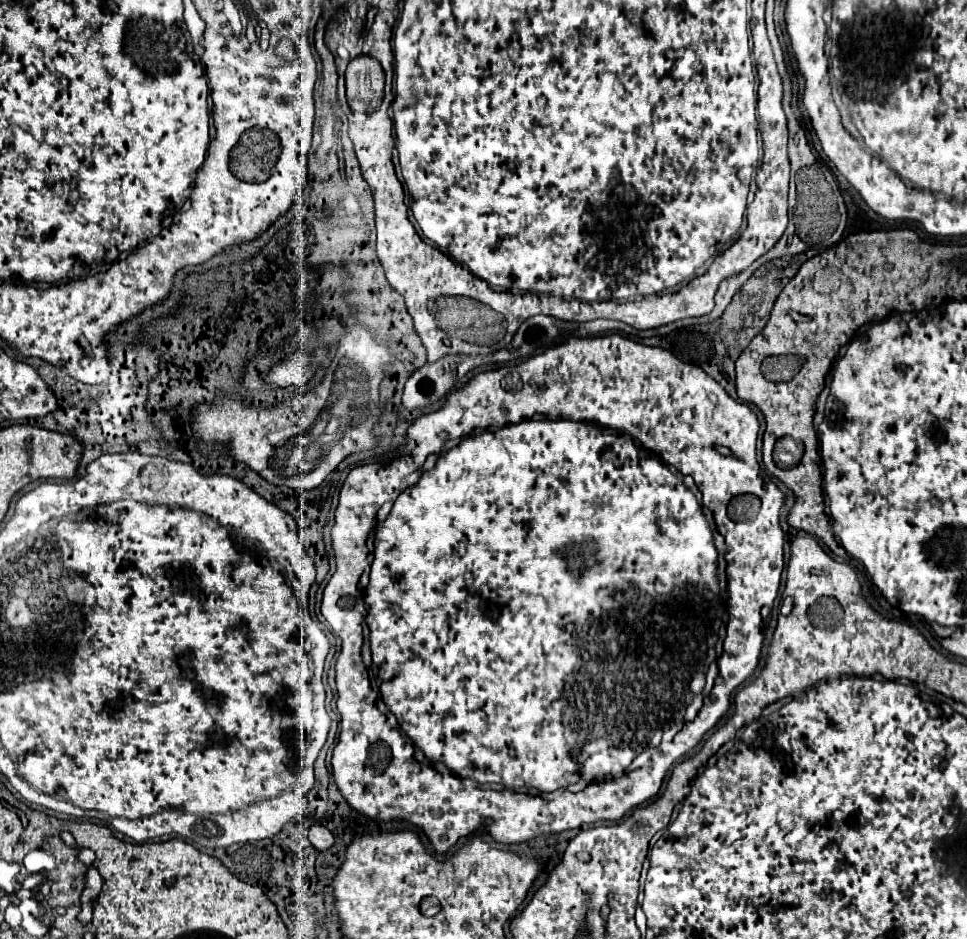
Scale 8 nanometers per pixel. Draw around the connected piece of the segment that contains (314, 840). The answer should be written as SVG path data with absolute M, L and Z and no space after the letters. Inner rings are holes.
M313 824L309 828L309 842L317 852L323 852L323 850L329 850L335 840L333 840L333 834L325 826Z

